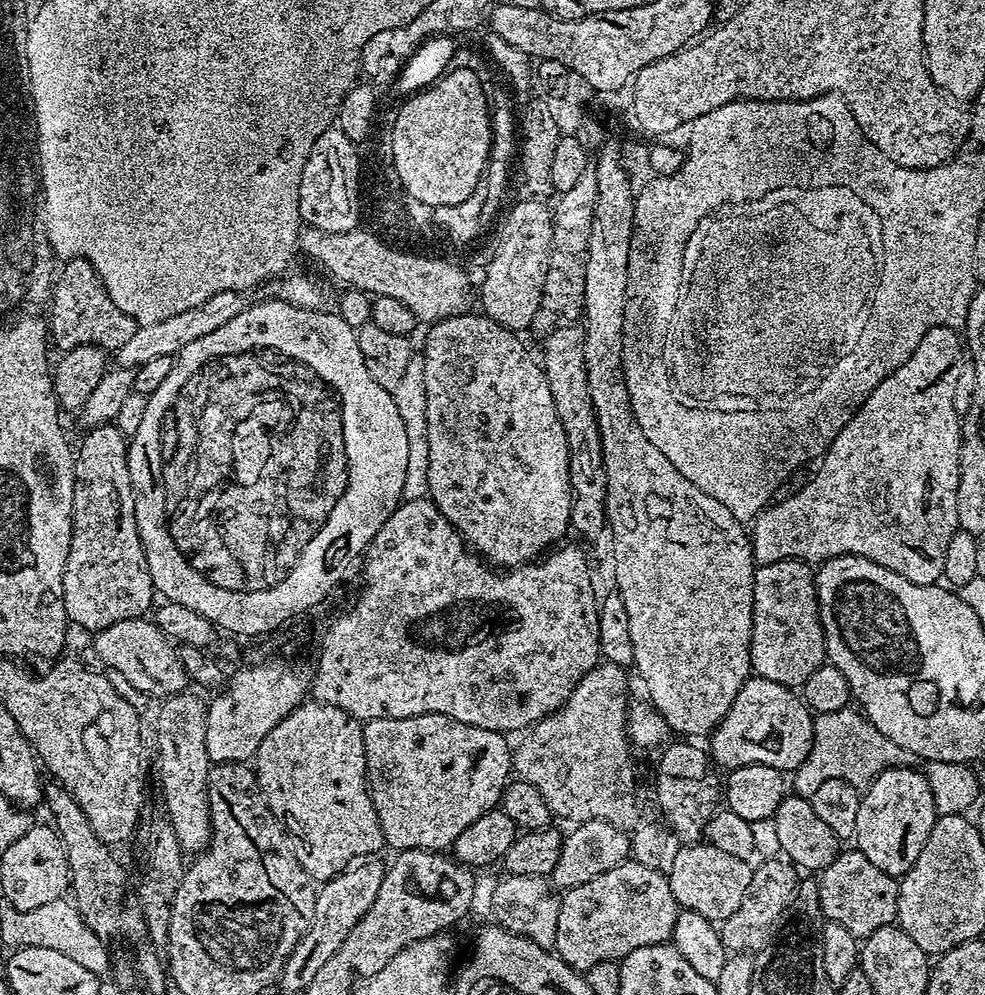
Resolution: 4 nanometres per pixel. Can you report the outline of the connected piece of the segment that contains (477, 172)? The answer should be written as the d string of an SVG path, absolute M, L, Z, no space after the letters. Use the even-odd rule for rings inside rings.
M468 69L446 71L436 83L408 96L398 107L392 134L395 179L405 193L432 209L458 206L458 202L470 198L470 194L481 187L492 150L490 96L484 93L484 85L485 81Z

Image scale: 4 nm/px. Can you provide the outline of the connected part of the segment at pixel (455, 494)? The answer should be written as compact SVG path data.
M465 314L463 316L455 316L454 318L446 318L445 320L437 320L431 325L432 328L428 332L428 337L424 340L424 349L422 355L424 357L424 369L426 370L426 434L430 438L430 470L428 471L428 496L436 503L438 510L442 510L442 514L453 524L458 530L458 534L464 537L464 543L472 549L473 552L479 554L487 563L493 566L499 566L501 569L507 570L515 568L521 564L535 561L541 554L547 553L553 546L559 545L565 539L564 535L569 534L571 525L571 506L572 506L572 490L571 490L571 474L570 474L570 450L566 446L566 430L562 430L562 422L558 422L558 410L554 410L554 398L550 394L550 386L544 377L544 370L539 359L536 360L528 353L528 348L523 344L521 337L517 333L511 332L509 328L498 326L498 322L494 322L489 316L483 314Z

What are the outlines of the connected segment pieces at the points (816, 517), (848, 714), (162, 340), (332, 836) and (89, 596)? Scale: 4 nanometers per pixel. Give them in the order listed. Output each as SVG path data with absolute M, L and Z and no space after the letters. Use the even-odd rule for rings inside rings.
M938 326L930 329L919 342L918 348L910 354L894 374L882 378L878 386L862 402L862 406L842 426L838 438L828 447L827 452L820 457L815 465L816 473L797 490L793 496L788 496L784 501L773 502L764 511L756 515L750 524L750 541L752 543L752 559L757 565L778 562L779 560L803 560L805 562L823 562L835 556L857 556L866 558L870 562L878 562L878 566L886 566L886 570L894 570L894 574L902 574L915 584L935 584L944 575L944 563L946 562L946 546L950 538L958 530L958 510L956 509L956 495L960 485L960 429L962 417L954 410L954 386L958 386L958 370L966 362L966 348L962 343L962 336L957 329Z
M849 706L842 710L834 710L834 714L819 714L812 721L812 745L810 754L802 762L802 766L797 768L791 777L790 784L794 787L795 795L810 798L822 782L830 782L830 778L845 780L857 786L867 786L871 784L874 777L880 772L885 772L888 768L894 768L903 765L906 760L906 754L902 746L890 742L886 734L882 734L877 728L864 717L864 713L855 707Z
M223 292L216 294L202 306L194 306L194 310L182 310L182 314L174 314L171 318L166 318L163 322L150 322L137 327L136 333L125 342L125 344L115 349L115 363L121 368L131 368L133 370L142 367L146 362L151 362L153 358L175 358L180 351L190 342L197 338L202 338L205 334L218 330L218 326L226 326L230 318L234 318L246 307L245 297L239 292Z
M319 702L299 704L262 738L254 771L260 792L294 841L298 862L313 881L334 878L385 847L368 790L364 724L346 710Z
M115 423L100 424L83 434L84 441L75 449L72 465L76 479L72 537L62 590L69 621L95 634L106 626L114 626L114 622L141 619L147 613L144 611L153 607L154 589L134 518L134 494L128 469L129 441Z

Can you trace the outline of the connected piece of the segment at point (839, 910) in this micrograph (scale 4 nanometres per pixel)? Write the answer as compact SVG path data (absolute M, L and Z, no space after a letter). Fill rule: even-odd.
M859 850L841 851L839 856L819 873L820 909L824 912L825 921L850 930L857 938L874 934L882 926L896 924L898 894L900 881L897 877L886 874L866 858Z

